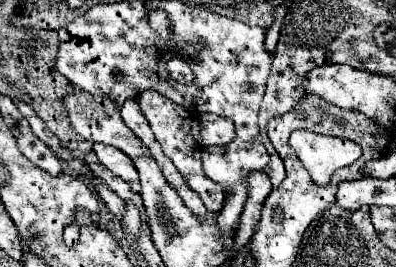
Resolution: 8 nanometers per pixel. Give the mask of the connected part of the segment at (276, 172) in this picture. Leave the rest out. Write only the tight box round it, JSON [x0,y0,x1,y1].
[264,146,286,190]

